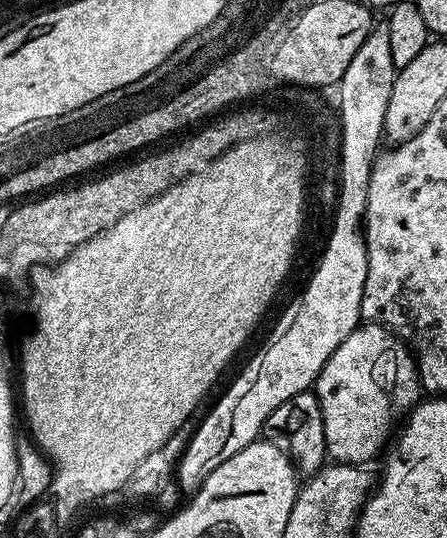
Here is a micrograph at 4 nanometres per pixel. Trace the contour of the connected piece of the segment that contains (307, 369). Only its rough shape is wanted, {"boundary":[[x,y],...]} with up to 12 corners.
{"boundary":[[385,25],[337,82],[334,223],[270,343],[197,423],[193,492],[363,321],[366,209],[396,68]]}

